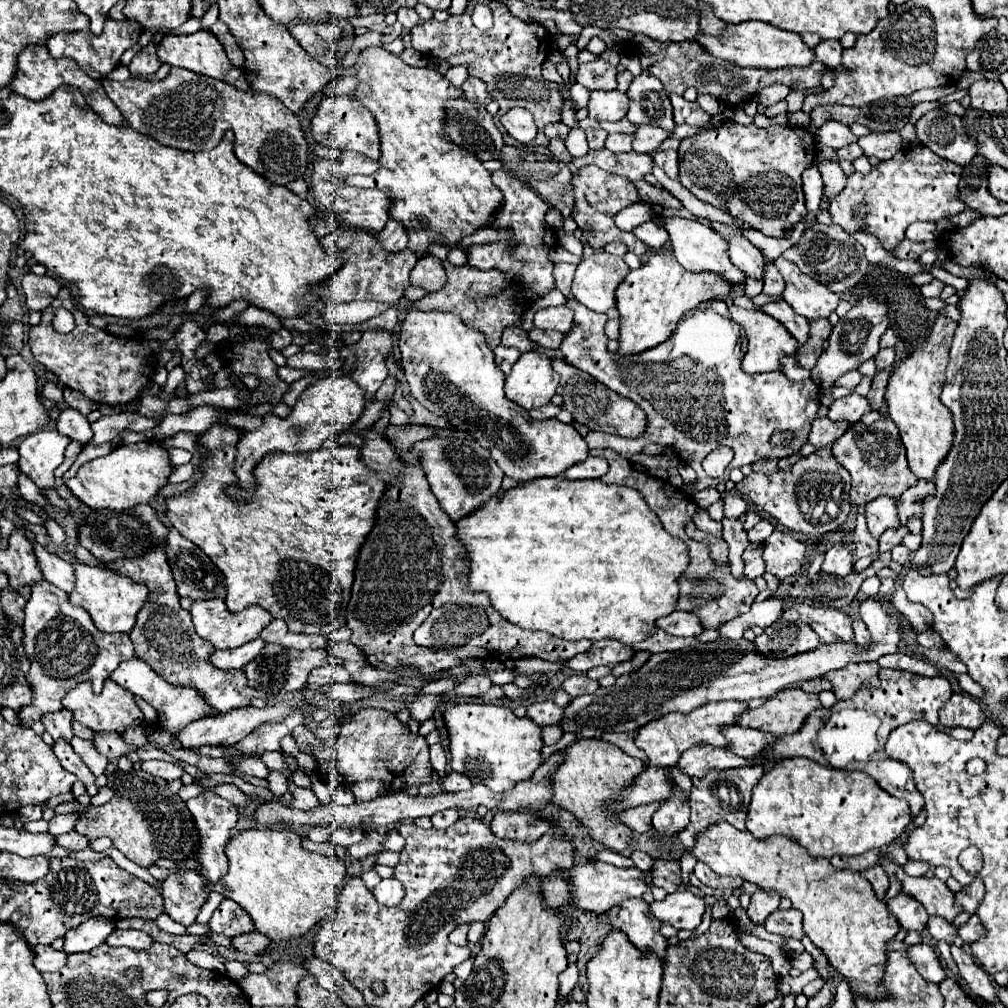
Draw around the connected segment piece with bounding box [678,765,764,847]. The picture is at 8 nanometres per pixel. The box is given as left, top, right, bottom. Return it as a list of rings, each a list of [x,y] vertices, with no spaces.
[[[760,765],[752,767],[740,767],[740,769],[712,769],[704,777],[692,779],[692,791],[690,791],[690,807],[692,807],[692,819],[688,827],[678,835],[682,845],[692,847],[694,835],[704,831],[708,825],[718,821],[728,821],[736,829],[744,829],[748,805],[750,805],[750,791],[760,781],[764,769]]]

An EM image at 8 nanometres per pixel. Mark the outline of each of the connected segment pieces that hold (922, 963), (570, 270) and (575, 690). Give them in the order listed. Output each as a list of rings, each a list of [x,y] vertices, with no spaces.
[[[918,943],[918,945],[912,945],[908,947],[908,957],[910,961],[914,963],[914,967],[918,969],[918,973],[926,979],[926,981],[932,981],[932,983],[940,983],[946,979],[946,973],[940,965],[940,959],[938,959],[938,953],[926,945],[926,943]]]
[[[570,263],[556,265],[556,289],[560,289],[564,293],[564,297],[572,297],[570,285],[572,285],[574,271],[576,271],[576,265],[570,265]]]
[[[572,675],[572,677],[568,677],[564,683],[562,683],[562,689],[566,691],[566,693],[570,693],[572,697],[580,697],[580,695],[586,695],[586,693],[596,693],[596,689],[598,689],[600,685],[598,685],[598,681],[594,681],[594,679],[588,679],[586,675]]]

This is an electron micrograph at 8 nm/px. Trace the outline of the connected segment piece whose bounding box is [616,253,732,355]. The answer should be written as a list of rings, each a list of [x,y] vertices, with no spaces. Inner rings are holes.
[[[672,253],[650,255],[648,263],[642,263],[638,269],[630,271],[616,291],[616,307],[620,311],[618,353],[632,355],[660,345],[686,311],[698,307],[702,301],[726,297],[730,291],[732,287],[718,273],[688,273],[676,265]]]

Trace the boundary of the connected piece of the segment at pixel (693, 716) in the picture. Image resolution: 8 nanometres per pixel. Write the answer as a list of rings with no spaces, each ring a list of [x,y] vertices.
[[[718,701],[712,705],[702,705],[700,709],[694,709],[692,713],[670,713],[656,721],[650,721],[648,725],[644,725],[644,729],[638,729],[638,735],[634,739],[636,747],[644,749],[648,757],[648,763],[644,769],[672,767],[680,759],[680,755],[696,743],[710,743],[716,747],[726,747],[728,741],[720,733],[720,727],[726,723],[734,723],[734,717],[738,713],[744,713],[746,709],[748,705],[740,701]]]

